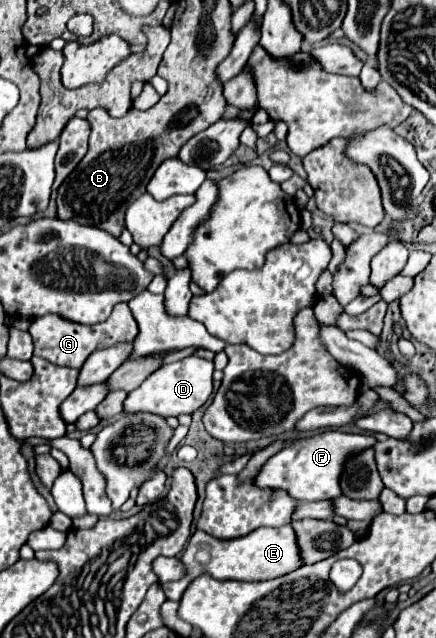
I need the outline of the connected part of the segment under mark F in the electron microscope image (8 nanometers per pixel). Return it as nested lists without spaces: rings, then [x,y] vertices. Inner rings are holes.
[[[327,431],[309,439],[301,439],[295,445],[283,447],[279,453],[267,459],[255,477],[255,485],[261,489],[283,489],[297,501],[321,501],[335,499],[339,491],[339,475],[349,455],[367,449],[375,443],[371,435],[353,435],[341,431]]]

